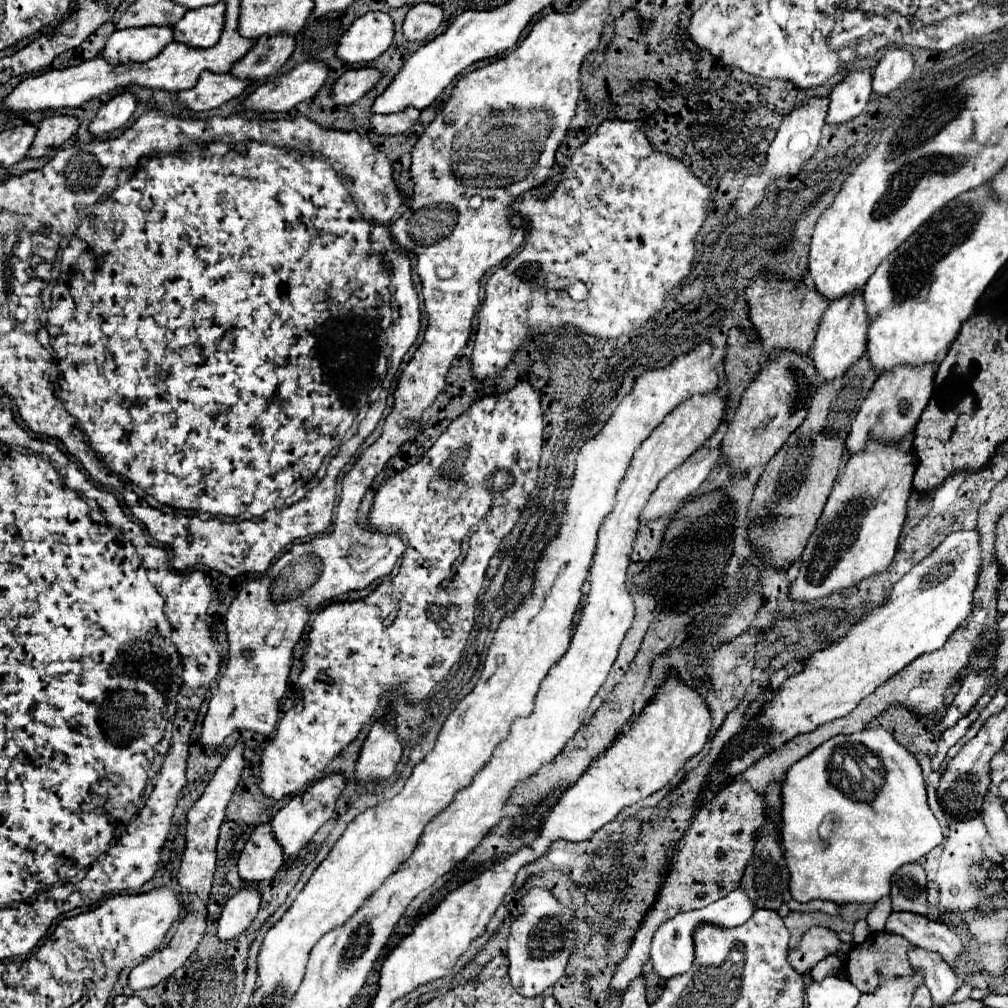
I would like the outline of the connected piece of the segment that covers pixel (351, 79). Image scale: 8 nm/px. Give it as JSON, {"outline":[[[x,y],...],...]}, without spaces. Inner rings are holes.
{"outline":[[[374,67],[350,69],[332,83],[332,101],[336,105],[356,103],[366,91],[370,91],[378,83],[378,79],[380,71]]]}

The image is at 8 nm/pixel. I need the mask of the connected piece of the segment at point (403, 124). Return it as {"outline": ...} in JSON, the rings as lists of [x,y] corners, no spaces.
{"outline":[[[406,109],[390,115],[372,115],[370,125],[376,135],[398,135],[408,131],[418,121],[418,109]]]}

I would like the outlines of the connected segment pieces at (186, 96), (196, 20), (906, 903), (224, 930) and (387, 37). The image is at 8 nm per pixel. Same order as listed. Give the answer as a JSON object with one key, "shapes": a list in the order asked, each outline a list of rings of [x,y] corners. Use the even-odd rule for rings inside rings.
{"shapes":[[[[204,71],[192,89],[178,93],[178,101],[190,113],[200,113],[200,111],[216,109],[222,103],[230,101],[232,97],[240,95],[246,89],[246,85],[248,81],[234,79],[230,73],[218,75],[218,73]]],[[[224,1],[212,7],[186,11],[186,15],[172,27],[174,41],[188,47],[210,47],[220,39],[224,27]]],[[[920,863],[902,865],[892,877],[892,911],[912,911],[926,915],[930,911],[926,899],[926,873]]],[[[244,885],[242,891],[238,891],[226,905],[218,919],[218,939],[220,941],[232,941],[240,933],[244,933],[250,923],[256,919],[260,907],[260,891],[258,885]]],[[[372,11],[358,17],[340,37],[336,57],[346,63],[372,63],[378,59],[394,39],[394,23],[388,13]]]]}

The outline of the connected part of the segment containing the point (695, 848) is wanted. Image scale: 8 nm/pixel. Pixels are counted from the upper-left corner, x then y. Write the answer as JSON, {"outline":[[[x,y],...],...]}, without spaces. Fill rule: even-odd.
{"outline":[[[736,777],[728,787],[724,787],[710,803],[706,803],[696,813],[688,833],[682,839],[682,847],[670,867],[670,873],[664,881],[654,911],[650,911],[642,921],[628,949],[626,959],[620,963],[616,975],[612,977],[612,983],[608,987],[610,995],[624,995],[630,983],[638,979],[640,973],[644,973],[644,965],[650,959],[650,941],[656,929],[660,927],[660,923],[672,919],[678,913],[686,913],[692,909],[700,909],[702,905],[710,905],[716,899],[738,889],[744,869],[754,853],[752,837],[756,829],[760,829],[762,809],[764,803],[760,801],[760,797],[752,789],[748,789],[748,783],[742,777]]]}

